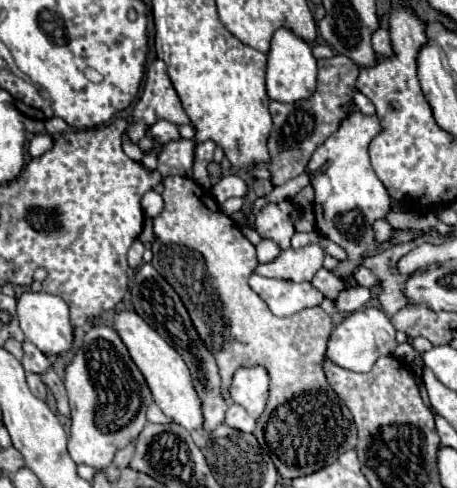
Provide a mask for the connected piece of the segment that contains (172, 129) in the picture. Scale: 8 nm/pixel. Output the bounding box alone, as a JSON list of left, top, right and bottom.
[149,120,179,144]

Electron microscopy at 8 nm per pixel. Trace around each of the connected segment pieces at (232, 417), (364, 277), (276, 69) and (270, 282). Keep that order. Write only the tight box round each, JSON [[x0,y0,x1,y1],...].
[[225,404,255,432],[353,266,379,286],[267,28,317,102],[249,274,323,316]]

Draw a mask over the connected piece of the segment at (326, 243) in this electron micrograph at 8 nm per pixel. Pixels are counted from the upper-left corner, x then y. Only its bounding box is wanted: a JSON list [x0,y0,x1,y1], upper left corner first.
[321,238,347,260]

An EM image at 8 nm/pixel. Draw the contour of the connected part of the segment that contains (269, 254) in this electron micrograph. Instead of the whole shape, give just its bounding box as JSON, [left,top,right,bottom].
[257,240,279,262]

